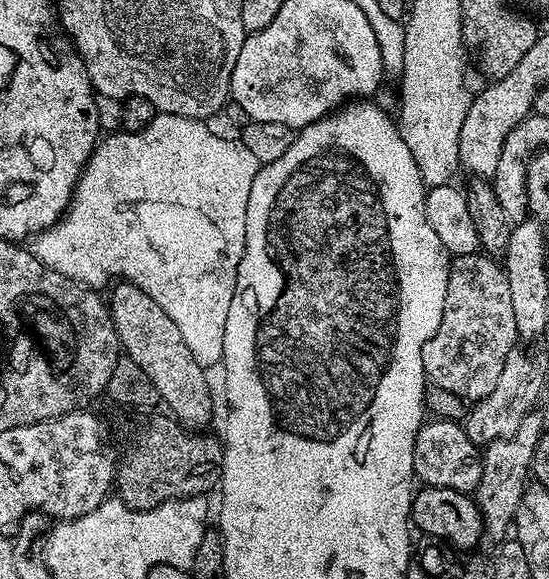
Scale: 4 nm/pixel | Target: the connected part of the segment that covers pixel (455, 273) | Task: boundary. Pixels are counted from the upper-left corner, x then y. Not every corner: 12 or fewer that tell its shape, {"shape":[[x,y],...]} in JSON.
{"shape":[[503,265],[448,267],[427,381],[466,400],[494,392],[517,349]]}

